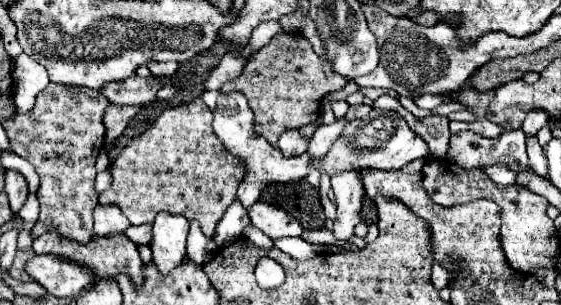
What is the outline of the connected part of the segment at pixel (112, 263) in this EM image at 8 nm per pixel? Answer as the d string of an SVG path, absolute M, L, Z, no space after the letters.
M46 232L38 240L34 240L32 250L36 254L58 254L64 260L74 260L76 264L84 264L84 268L94 270L94 282L104 280L104 278L116 278L116 274L126 274L134 288L140 288L144 284L144 274L142 274L142 260L136 250L136 244L132 244L124 234L112 236L112 238L94 238L88 244L78 244L72 240L60 240L56 232Z

